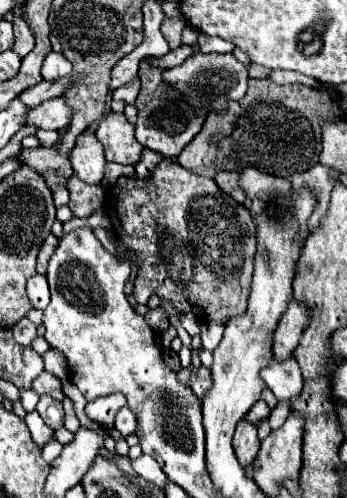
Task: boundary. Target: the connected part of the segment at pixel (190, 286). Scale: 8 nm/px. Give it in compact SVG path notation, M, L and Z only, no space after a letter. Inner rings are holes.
M163 159L145 179L119 177L109 189L105 209L113 223L113 233L119 245L137 257L139 275L133 291L137 303L145 305L155 293L173 303L177 311L195 313L201 323L227 323L231 317L245 313L255 255L253 223L249 211L229 195L221 193L213 179L197 177L195 173L181 169L177 161Z

